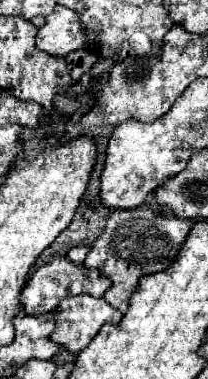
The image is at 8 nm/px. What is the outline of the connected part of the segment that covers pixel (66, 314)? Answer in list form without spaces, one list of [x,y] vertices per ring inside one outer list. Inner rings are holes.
[[[87,294],[71,296],[65,298],[55,312],[57,328],[51,340],[71,352],[81,352],[105,322],[117,324],[121,318],[123,314],[111,308],[103,298]]]

